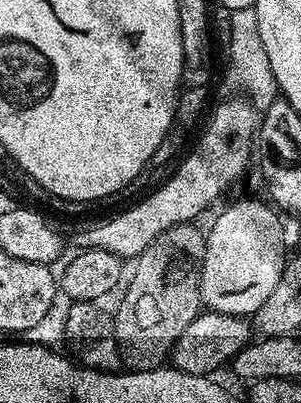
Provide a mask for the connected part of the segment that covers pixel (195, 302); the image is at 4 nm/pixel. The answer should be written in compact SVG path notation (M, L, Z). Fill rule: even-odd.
M197 223L177 224L160 238L156 238L133 261L134 273L129 273L126 293L114 312L114 333L112 339L118 345L118 353L123 365L131 372L147 372L153 368L163 367L167 363L172 346L188 324L203 311L202 295L198 292L198 273L202 267L206 238L203 229L198 229Z

